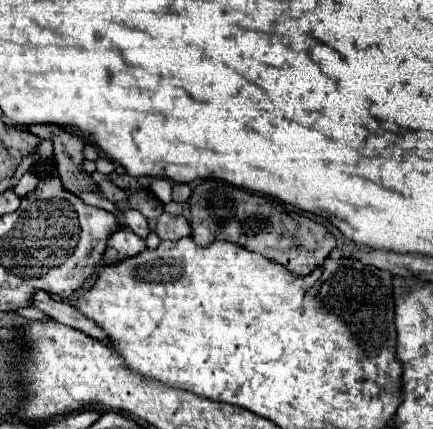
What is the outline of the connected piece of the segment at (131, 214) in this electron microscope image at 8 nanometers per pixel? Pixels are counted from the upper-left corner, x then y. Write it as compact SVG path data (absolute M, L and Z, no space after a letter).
M125 209L125 211L121 211L121 213L123 213L123 219L125 219L125 225L131 227L137 235L143 235L143 237L149 235L147 219L145 219L137 209Z

